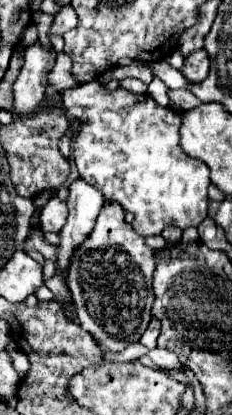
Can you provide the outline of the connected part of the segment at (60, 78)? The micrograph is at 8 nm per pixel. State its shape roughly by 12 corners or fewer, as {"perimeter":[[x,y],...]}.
{"perimeter":[[58,53],[50,85],[58,91],[80,85],[70,75],[70,57]]}

